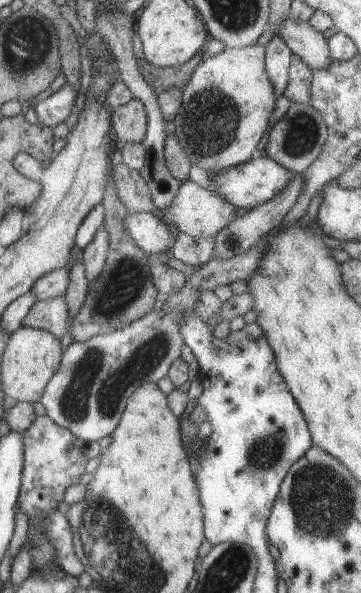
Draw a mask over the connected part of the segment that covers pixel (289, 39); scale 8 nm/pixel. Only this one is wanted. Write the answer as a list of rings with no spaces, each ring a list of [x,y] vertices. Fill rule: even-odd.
[[[288,16],[280,25],[279,34],[287,47],[293,52],[293,55],[299,56],[312,72],[329,67],[331,58],[327,47],[327,39],[323,37],[322,33],[314,30],[308,21],[292,20]]]

